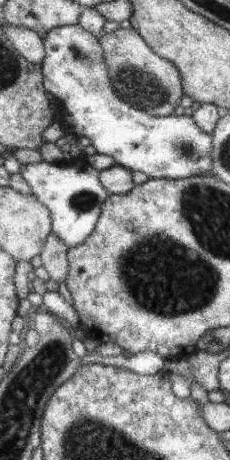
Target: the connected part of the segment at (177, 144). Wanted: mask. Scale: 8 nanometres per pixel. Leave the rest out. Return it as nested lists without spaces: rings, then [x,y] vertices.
[[[78,25],[54,27],[42,39],[44,58],[39,66],[44,75],[44,89],[57,99],[58,118],[66,131],[77,138],[86,137],[98,155],[106,155],[114,160],[114,164],[124,169],[140,171],[152,179],[180,179],[190,176],[210,174],[212,166],[212,134],[204,133],[195,120],[187,115],[170,114],[153,116],[131,106],[115,93],[108,77],[107,65],[103,57],[103,49],[94,34],[87,33]]]

